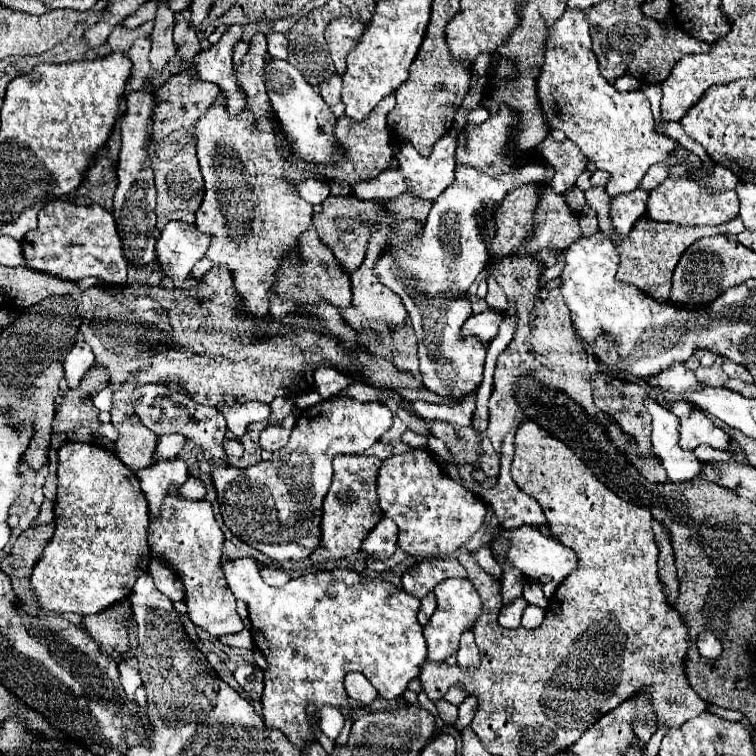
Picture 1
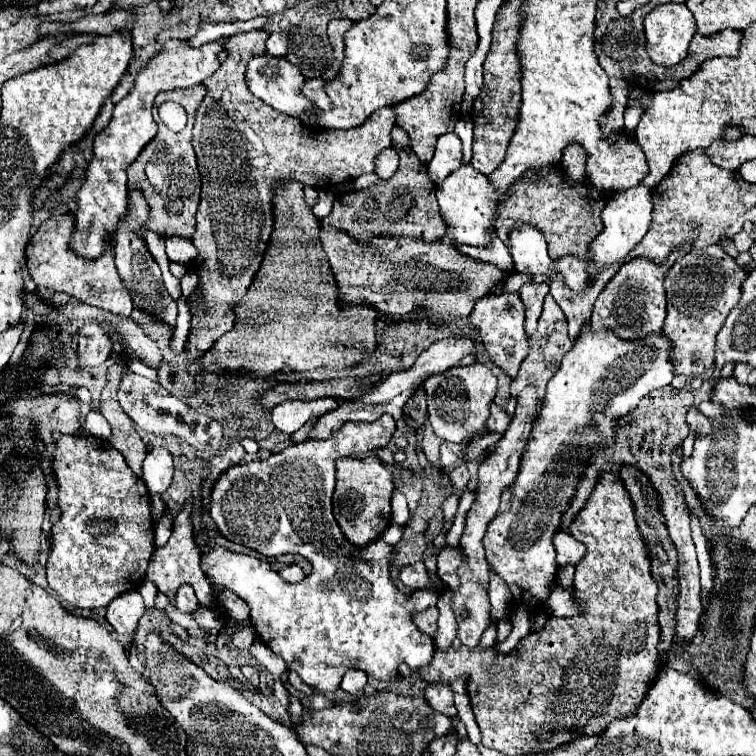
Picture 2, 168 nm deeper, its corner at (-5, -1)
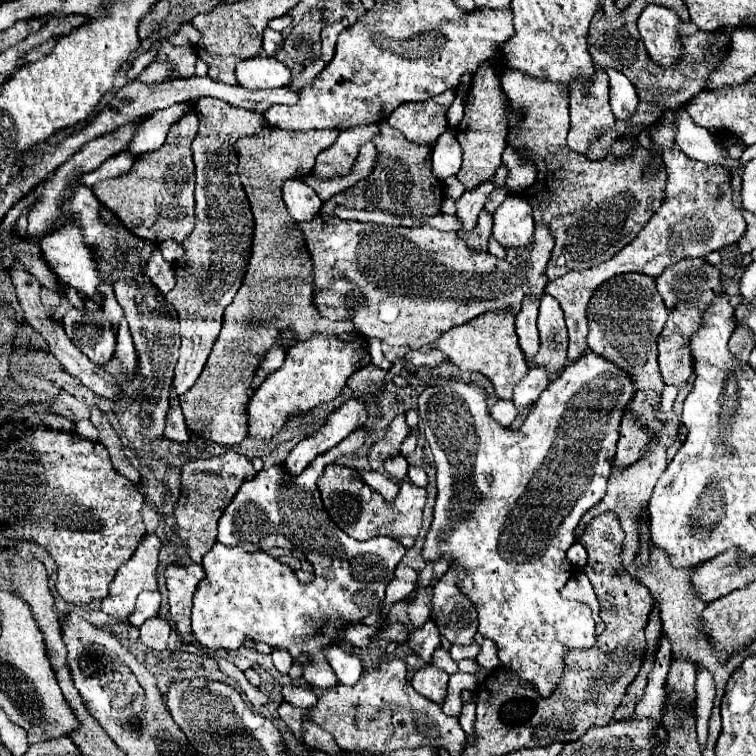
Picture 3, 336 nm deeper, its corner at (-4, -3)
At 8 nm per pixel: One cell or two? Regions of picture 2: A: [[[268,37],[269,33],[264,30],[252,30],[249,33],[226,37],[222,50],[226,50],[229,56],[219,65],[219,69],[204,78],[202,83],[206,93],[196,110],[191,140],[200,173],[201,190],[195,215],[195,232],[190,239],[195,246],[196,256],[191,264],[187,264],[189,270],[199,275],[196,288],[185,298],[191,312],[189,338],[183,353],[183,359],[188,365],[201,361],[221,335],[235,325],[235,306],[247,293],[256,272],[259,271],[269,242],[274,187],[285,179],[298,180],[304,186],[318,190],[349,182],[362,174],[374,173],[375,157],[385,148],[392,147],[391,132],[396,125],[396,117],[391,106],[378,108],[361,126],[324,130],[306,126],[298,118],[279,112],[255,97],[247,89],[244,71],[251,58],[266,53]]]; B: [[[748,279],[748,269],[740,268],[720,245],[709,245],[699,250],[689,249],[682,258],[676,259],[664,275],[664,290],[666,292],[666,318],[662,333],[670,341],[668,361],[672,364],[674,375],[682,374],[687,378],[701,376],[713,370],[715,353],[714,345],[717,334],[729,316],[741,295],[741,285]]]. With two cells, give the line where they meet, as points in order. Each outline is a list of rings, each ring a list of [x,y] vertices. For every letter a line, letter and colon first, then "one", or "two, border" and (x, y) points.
A: one
B: one

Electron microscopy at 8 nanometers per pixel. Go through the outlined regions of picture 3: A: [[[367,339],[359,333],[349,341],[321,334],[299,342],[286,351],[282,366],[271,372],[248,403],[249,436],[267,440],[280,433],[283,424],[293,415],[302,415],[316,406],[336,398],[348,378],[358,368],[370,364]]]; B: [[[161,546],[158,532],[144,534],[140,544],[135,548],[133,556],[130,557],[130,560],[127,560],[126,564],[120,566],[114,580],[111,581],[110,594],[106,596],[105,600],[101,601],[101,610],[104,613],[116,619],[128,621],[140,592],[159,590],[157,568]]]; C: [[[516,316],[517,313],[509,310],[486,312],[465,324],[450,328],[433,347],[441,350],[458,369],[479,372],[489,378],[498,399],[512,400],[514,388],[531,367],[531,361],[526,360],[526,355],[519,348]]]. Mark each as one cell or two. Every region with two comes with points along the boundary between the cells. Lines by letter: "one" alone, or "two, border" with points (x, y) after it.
A: one
B: one
C: one

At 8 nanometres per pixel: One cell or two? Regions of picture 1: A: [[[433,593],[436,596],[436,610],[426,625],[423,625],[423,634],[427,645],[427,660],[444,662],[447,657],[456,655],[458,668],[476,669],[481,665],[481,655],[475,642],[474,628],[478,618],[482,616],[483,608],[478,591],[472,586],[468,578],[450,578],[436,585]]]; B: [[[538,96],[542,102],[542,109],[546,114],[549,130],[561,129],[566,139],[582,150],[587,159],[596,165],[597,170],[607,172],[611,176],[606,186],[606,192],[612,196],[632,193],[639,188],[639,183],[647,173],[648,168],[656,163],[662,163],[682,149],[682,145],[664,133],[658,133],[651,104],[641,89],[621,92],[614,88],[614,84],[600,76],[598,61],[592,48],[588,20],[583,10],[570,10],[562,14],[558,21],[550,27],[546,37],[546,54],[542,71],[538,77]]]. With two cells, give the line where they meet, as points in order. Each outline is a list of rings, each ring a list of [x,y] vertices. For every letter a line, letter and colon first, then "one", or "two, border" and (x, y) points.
A: two, border (473, 631), (465, 631), (461, 635), (456, 654)
B: one

